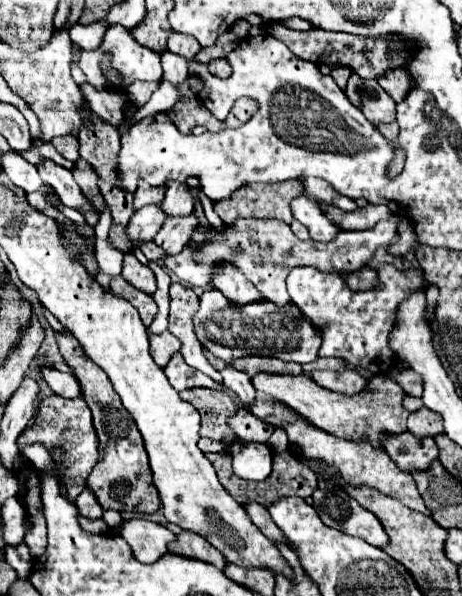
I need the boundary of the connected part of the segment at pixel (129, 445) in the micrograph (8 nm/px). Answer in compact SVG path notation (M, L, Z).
M56 332L56 342L66 364L72 368L76 380L80 380L80 392L88 408L92 410L94 430L100 442L102 458L98 458L98 464L92 468L86 480L88 490L92 490L102 510L154 514L160 508L160 498L152 482L152 472L148 466L148 456L142 444L142 436L136 424L132 424L132 416L128 414L128 410L122 408L120 396L114 392L112 382L108 380L106 372L100 366L96 366L92 360L88 360L86 352L80 348L80 342L72 334Z

